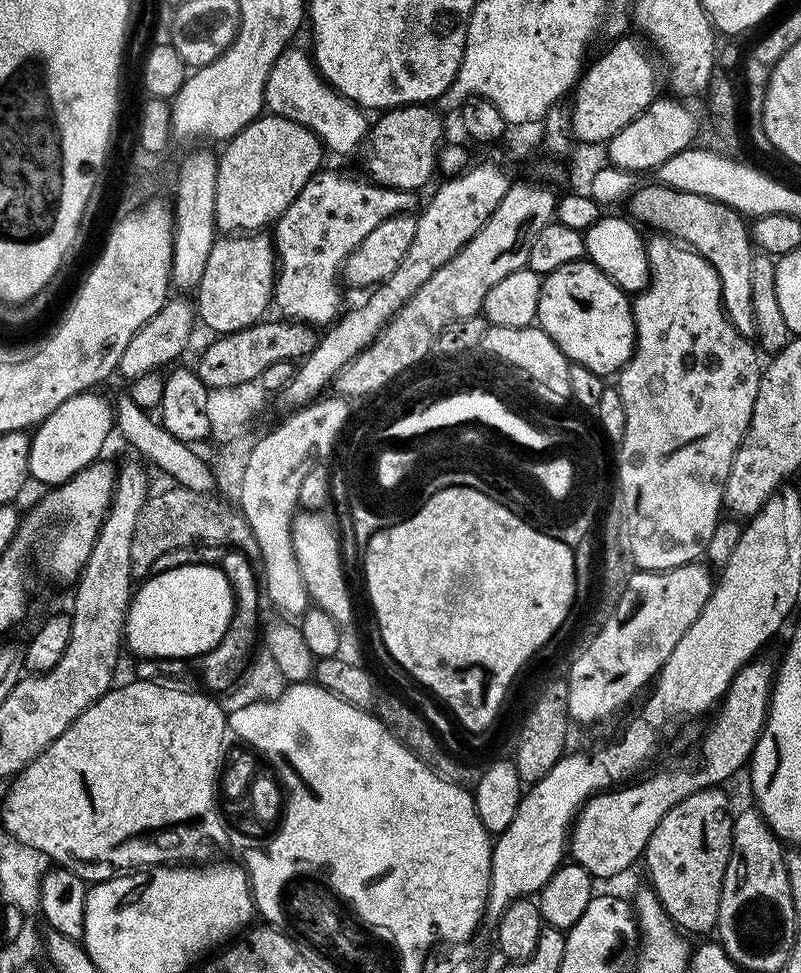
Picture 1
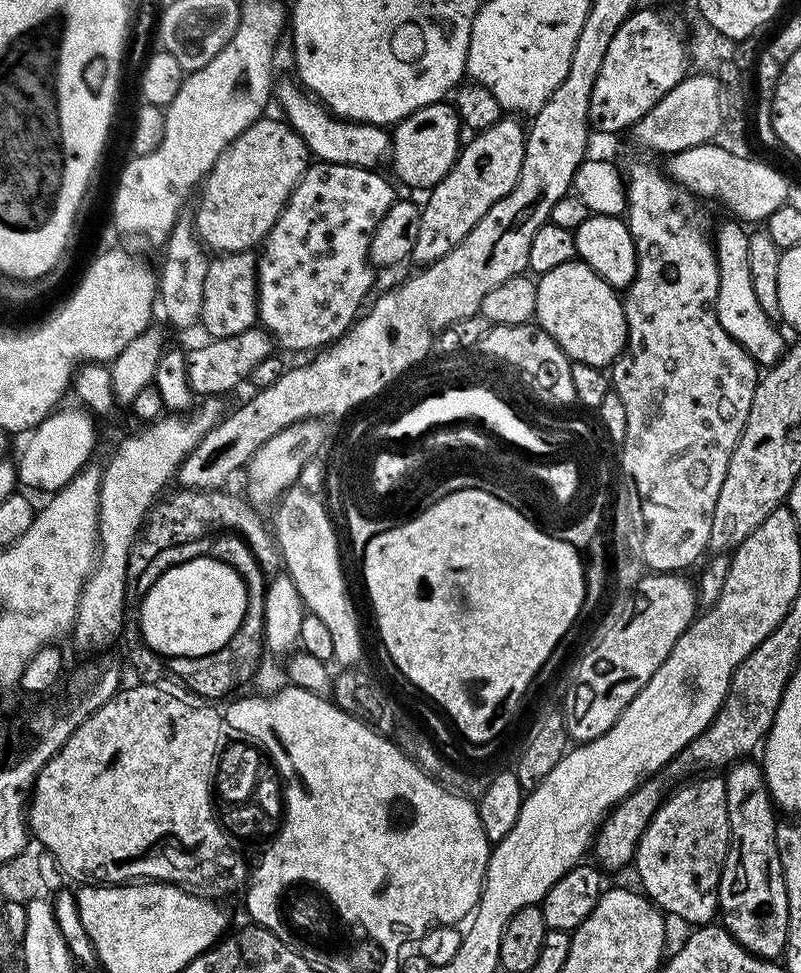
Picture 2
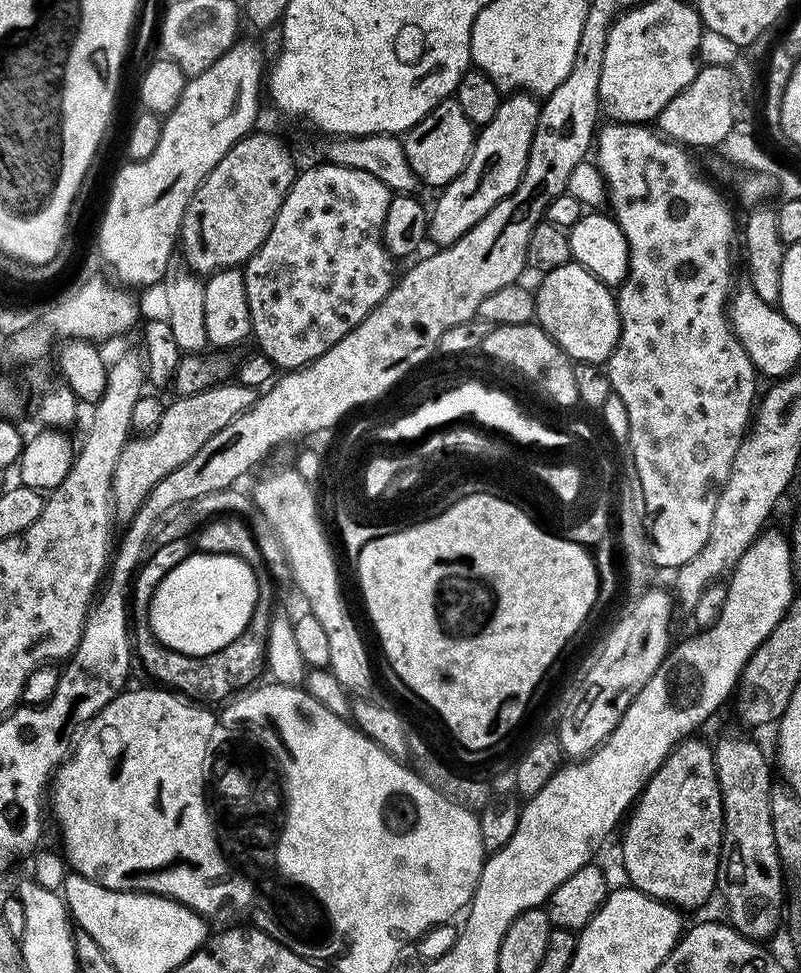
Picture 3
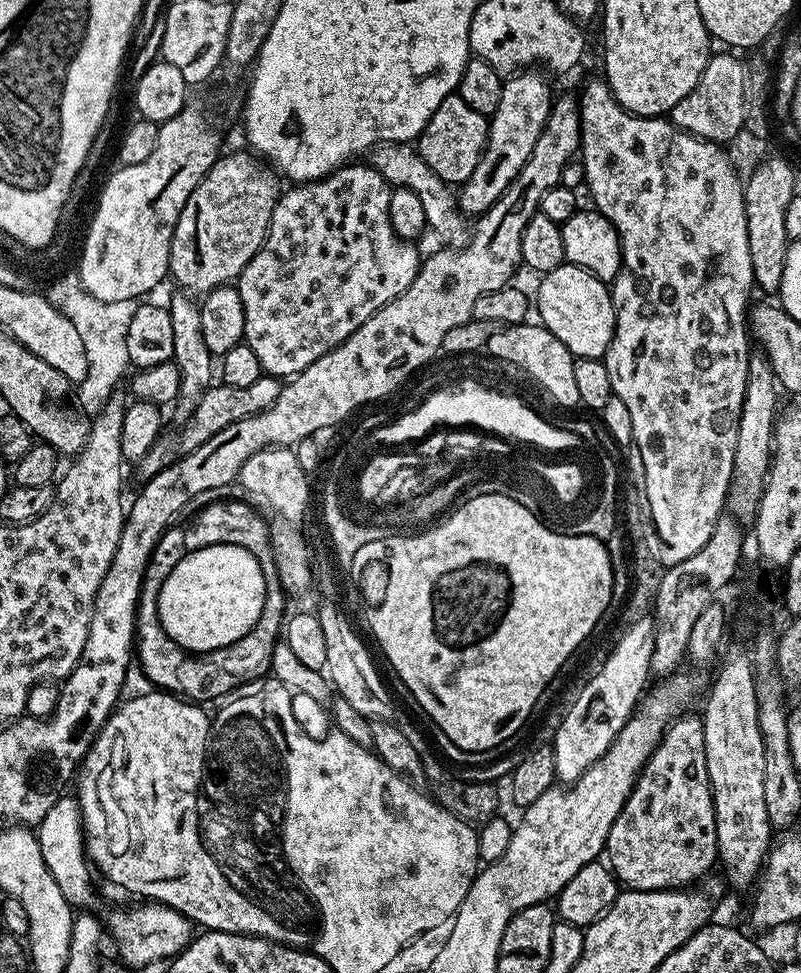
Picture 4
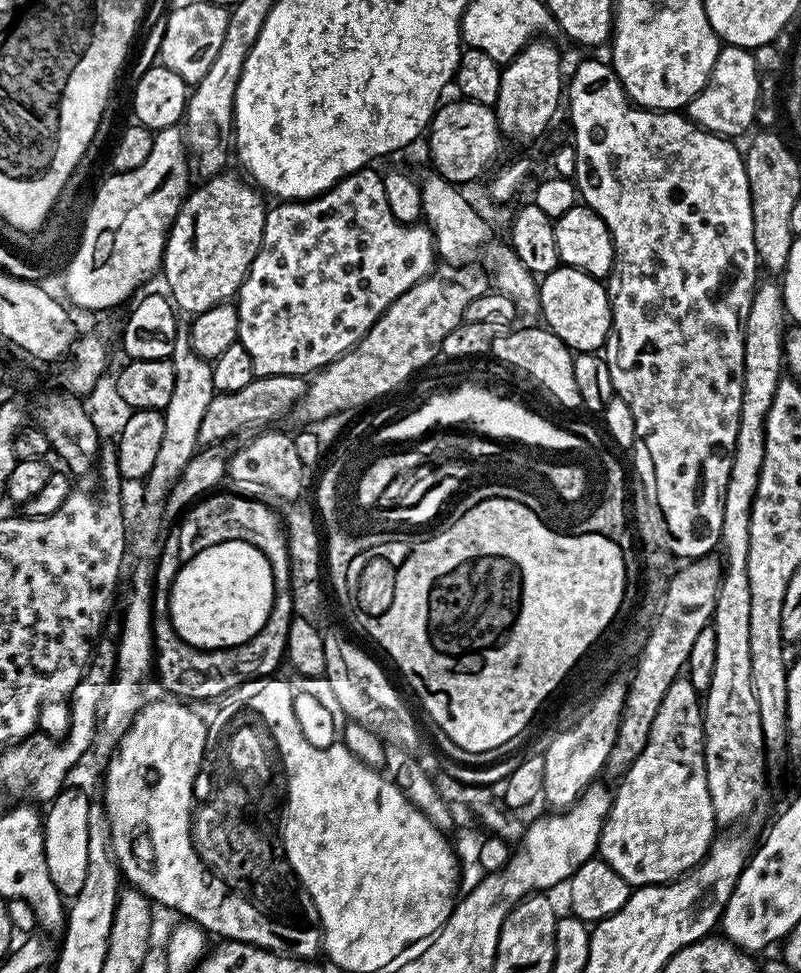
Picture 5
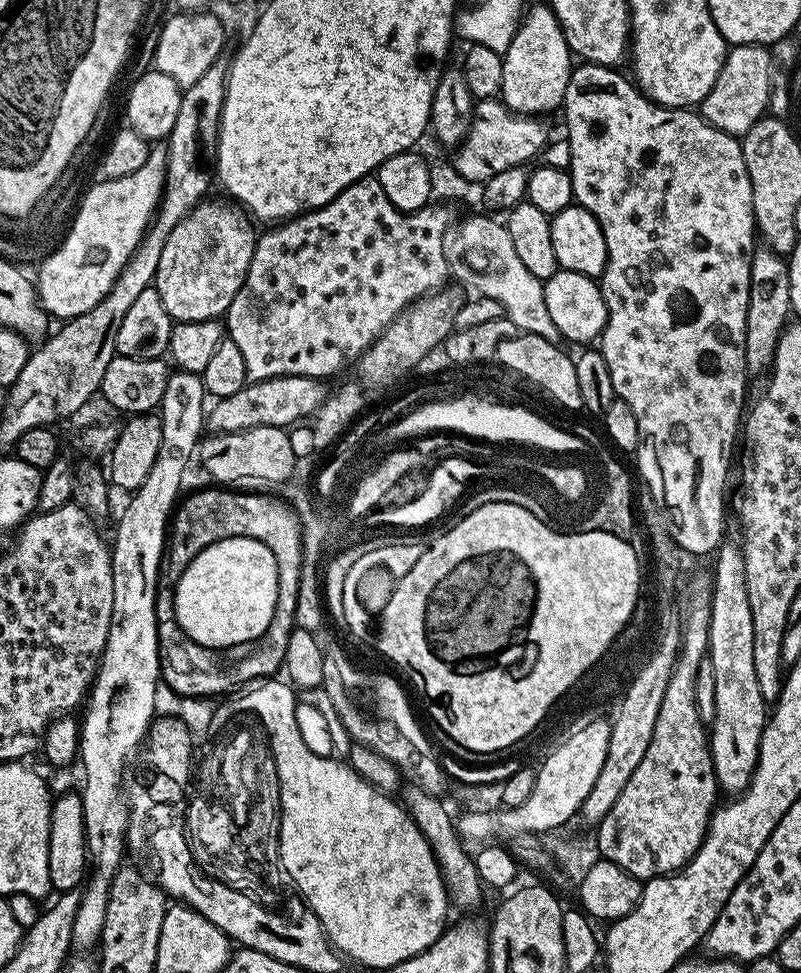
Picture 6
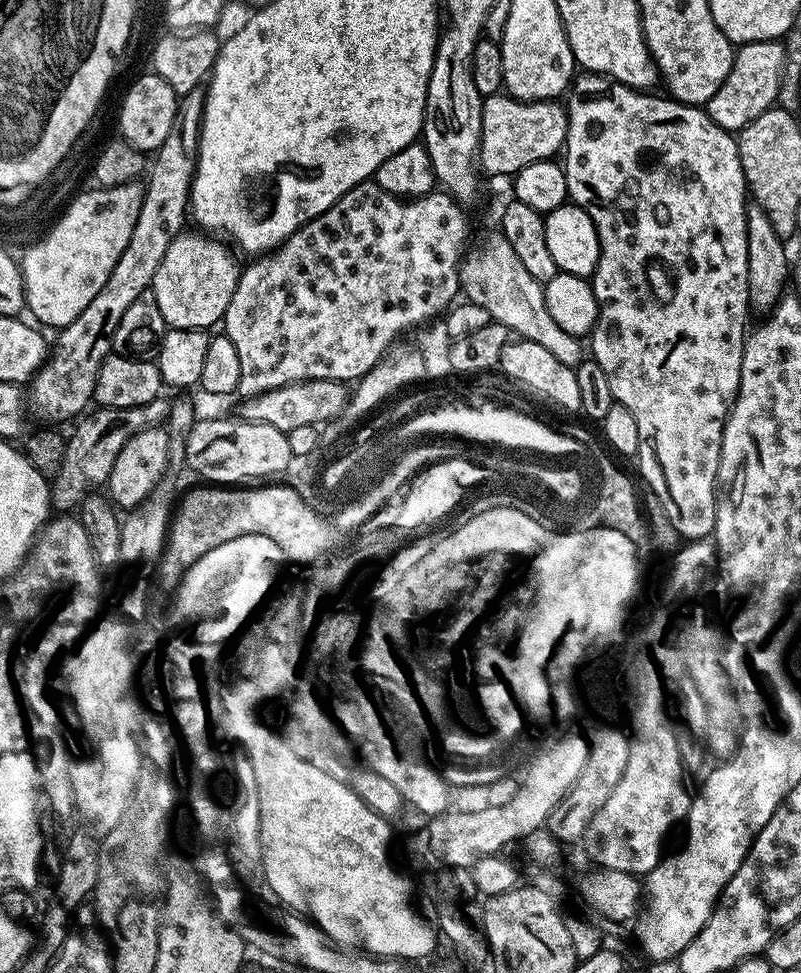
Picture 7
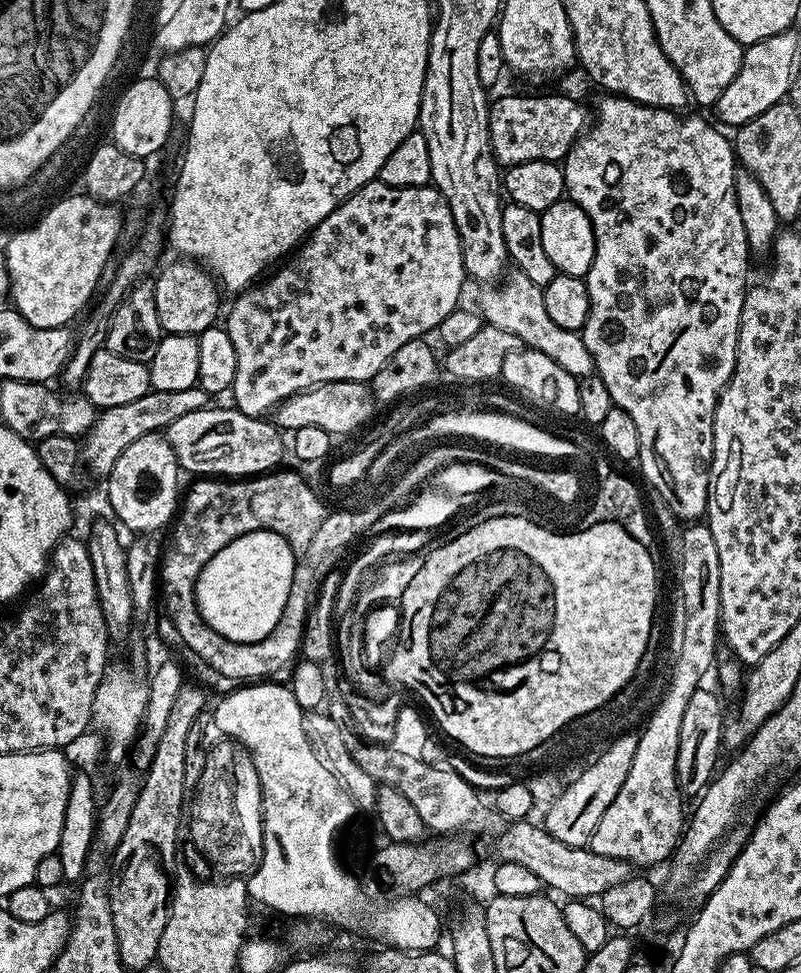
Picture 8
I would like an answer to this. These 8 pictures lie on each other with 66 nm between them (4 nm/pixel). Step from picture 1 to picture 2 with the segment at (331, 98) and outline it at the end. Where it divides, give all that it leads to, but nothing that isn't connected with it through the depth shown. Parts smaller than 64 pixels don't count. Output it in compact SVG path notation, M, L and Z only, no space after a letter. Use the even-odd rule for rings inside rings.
M289 78L275 85L275 103L280 103L283 119L302 138L309 153L317 161L325 164L358 166L379 169L379 164L387 165L392 154L392 138L387 127L378 124L358 124L355 120L341 120L332 115L307 88L295 79Z

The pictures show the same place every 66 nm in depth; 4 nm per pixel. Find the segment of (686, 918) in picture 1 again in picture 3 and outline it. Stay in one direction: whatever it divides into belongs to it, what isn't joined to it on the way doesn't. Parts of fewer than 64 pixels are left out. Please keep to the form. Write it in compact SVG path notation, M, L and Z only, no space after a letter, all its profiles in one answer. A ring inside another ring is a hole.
M700 738L682 741L668 755L666 762L662 762L629 811L623 825L624 837L620 840L620 860L628 875L627 883L647 896L681 910L700 908L711 898L712 892L714 896L720 878L720 847L724 841L724 807L714 748L711 743L696 739Z

